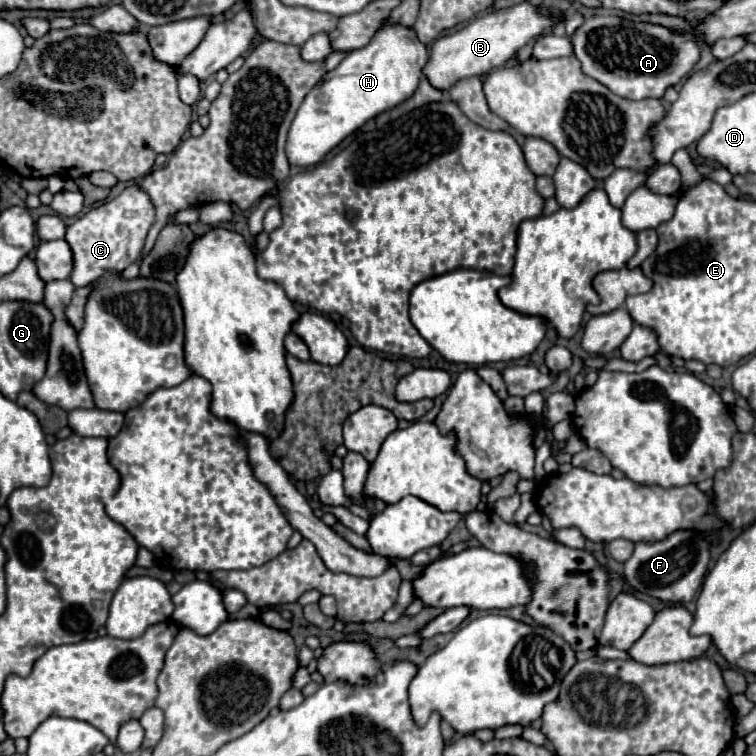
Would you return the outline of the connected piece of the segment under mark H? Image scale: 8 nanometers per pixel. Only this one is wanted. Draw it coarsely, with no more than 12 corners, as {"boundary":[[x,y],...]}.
{"boundary":[[382,22],[304,98],[290,166],[316,166],[410,98],[428,46]]}

